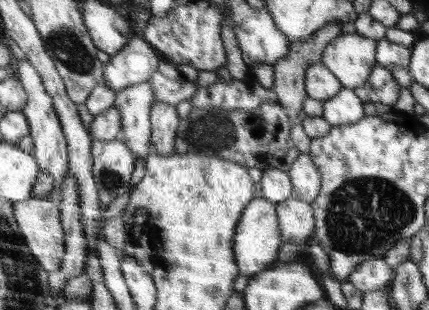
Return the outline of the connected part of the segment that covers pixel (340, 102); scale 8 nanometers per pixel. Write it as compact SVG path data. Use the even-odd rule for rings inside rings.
M344 88L335 97L323 102L322 117L332 126L352 124L365 116L363 104L353 89Z

